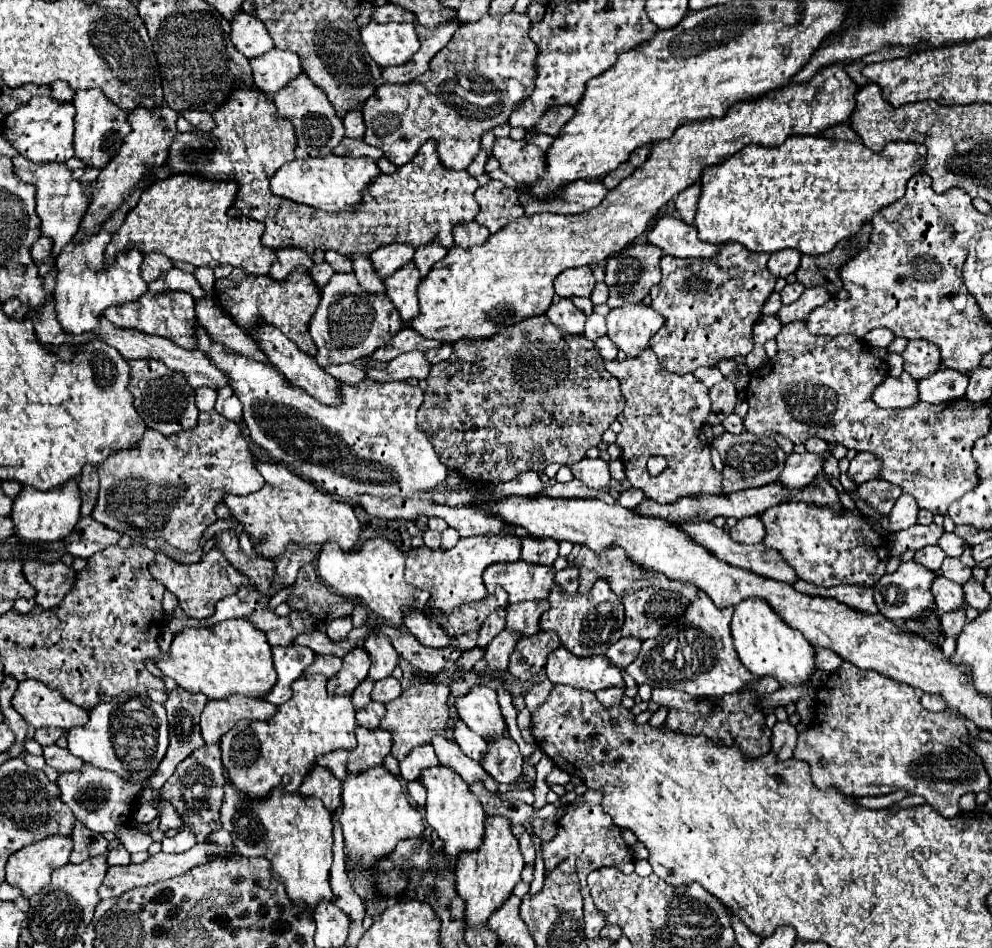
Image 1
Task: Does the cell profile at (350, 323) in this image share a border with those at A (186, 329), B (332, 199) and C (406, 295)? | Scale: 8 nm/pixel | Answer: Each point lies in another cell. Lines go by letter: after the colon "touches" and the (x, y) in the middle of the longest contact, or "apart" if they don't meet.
A: apart
B: apart
C: touches (395, 310)

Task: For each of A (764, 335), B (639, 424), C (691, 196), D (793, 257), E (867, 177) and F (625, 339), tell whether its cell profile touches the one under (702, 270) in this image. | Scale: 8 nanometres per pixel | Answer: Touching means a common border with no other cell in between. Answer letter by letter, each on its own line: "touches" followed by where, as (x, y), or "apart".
A: touches (751, 330)
B: touches (664, 367)
C: apart
D: touches (768, 269)
E: touches (745, 247)
F: touches (660, 327)

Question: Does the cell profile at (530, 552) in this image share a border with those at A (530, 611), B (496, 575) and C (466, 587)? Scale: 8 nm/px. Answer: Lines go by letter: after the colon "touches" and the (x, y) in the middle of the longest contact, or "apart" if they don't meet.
A: apart
B: touches (535, 563)
C: touches (520, 547)

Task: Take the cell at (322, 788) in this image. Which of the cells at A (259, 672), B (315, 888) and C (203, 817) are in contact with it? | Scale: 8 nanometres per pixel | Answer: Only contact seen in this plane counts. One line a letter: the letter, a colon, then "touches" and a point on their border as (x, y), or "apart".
A: apart
B: touches (318, 800)
C: apart

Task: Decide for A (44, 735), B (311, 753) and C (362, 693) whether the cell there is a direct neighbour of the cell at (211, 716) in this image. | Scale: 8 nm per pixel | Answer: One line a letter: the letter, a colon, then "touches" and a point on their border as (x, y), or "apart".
A: apart
B: touches (248, 719)
C: apart

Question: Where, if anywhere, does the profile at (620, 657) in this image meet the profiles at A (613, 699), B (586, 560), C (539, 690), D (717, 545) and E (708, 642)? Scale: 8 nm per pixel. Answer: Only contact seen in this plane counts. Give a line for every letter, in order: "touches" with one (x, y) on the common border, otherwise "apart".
A: apart
B: touches (633, 637)
C: apart
D: apart
E: touches (637, 655)

